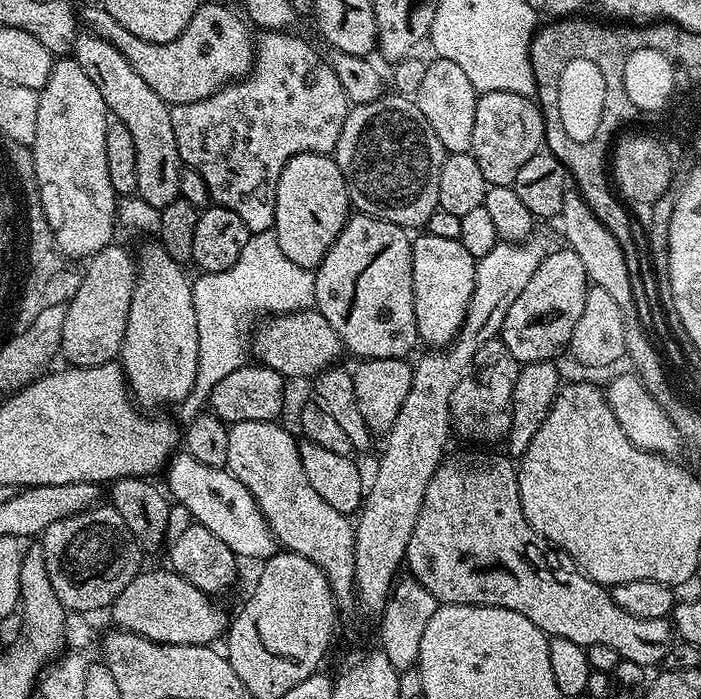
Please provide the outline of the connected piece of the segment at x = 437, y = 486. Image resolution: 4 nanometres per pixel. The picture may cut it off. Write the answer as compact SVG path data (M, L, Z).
M456 452L453 456L452 453L445 455L426 486L426 494L420 507L420 513L414 522L414 530L410 534L406 568L408 566L409 570L412 571L409 572L411 579L418 581L440 604L489 604L495 608L514 610L518 614L522 614L522 618L530 618L530 622L534 622L534 626L542 629L545 636L549 638L554 636L570 638L570 642L578 642L585 646L590 644L614 646L614 650L618 650L622 660L638 662L638 666L642 666L645 670L651 669L651 664L659 665L663 662L668 649L674 643L674 629L671 623L662 618L643 620L642 618L634 618L634 614L626 614L626 610L622 610L614 602L611 591L605 585L594 582L591 578L584 575L571 560L565 558L559 551L553 550L548 541L543 536L539 536L534 530L534 526L530 526L530 522L526 522L524 511L522 510L522 502L520 501L519 477L520 473L517 465L504 454L495 456L492 452Z

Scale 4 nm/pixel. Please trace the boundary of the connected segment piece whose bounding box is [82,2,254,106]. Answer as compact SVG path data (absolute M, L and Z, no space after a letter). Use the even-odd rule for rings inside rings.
M201 3L194 18L190 18L190 26L170 42L146 42L146 38L138 38L138 34L130 34L130 30L126 30L126 26L117 22L103 6L86 9L82 12L82 20L98 38L117 48L126 62L134 66L142 82L146 82L146 86L169 106L210 98L210 94L247 77L252 70L254 36L248 33L249 25L243 19L240 21L224 4Z

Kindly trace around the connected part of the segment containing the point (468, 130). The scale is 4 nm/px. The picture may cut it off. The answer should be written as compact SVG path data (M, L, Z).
M439 58L428 64L426 75L422 78L422 86L418 86L414 97L418 110L426 122L438 134L438 142L442 142L445 153L471 152L474 138L474 110L476 109L476 88L470 86L470 78L460 67L458 62L450 62Z

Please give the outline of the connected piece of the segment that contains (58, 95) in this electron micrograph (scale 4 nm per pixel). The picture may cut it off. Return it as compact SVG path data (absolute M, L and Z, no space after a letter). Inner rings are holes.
M60 58L52 65L52 73L44 88L39 89L40 101L38 102L38 130L34 130L34 142L30 146L33 154L34 170L36 171L36 187L40 194L40 204L45 212L46 222L49 223L50 230L56 239L56 244L65 257L84 256L91 258L97 252L102 251L113 243L115 232L118 232L118 197L114 186L110 186L110 170L106 170L106 130L110 123L110 113L102 94L98 94L98 86L90 82L90 77L82 66L78 66L75 58Z

